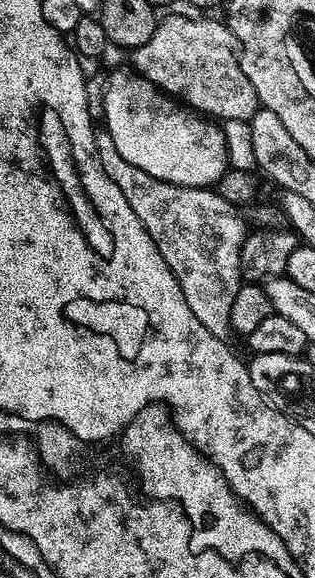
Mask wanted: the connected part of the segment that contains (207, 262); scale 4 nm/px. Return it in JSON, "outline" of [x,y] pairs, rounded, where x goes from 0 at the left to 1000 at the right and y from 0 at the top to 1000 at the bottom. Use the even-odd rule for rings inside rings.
{"outline":[[[311,223],[305,235],[308,270],[340,304],[378,318],[390,339],[403,339],[403,353],[416,353],[429,374],[441,374],[498,419],[505,436],[562,479],[594,529],[657,574],[724,587],[746,512],[771,491],[765,431],[784,410],[784,384],[768,365],[689,336],[686,327],[559,322],[454,298],[454,291],[429,291],[429,284],[403,284],[340,223]]]}

